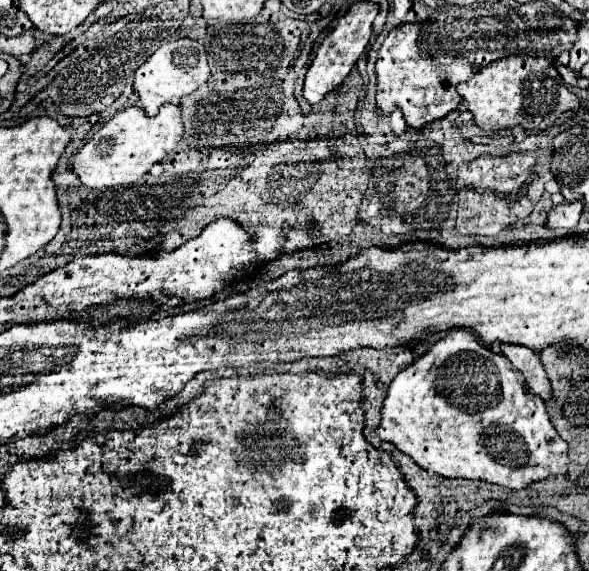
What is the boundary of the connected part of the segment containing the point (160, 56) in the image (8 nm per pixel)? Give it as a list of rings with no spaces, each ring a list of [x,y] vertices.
[[[180,38],[158,48],[136,72],[134,72],[134,90],[140,96],[142,108],[148,116],[156,116],[160,106],[166,102],[178,102],[190,92],[198,90],[210,76],[206,62],[204,46],[192,38]]]

